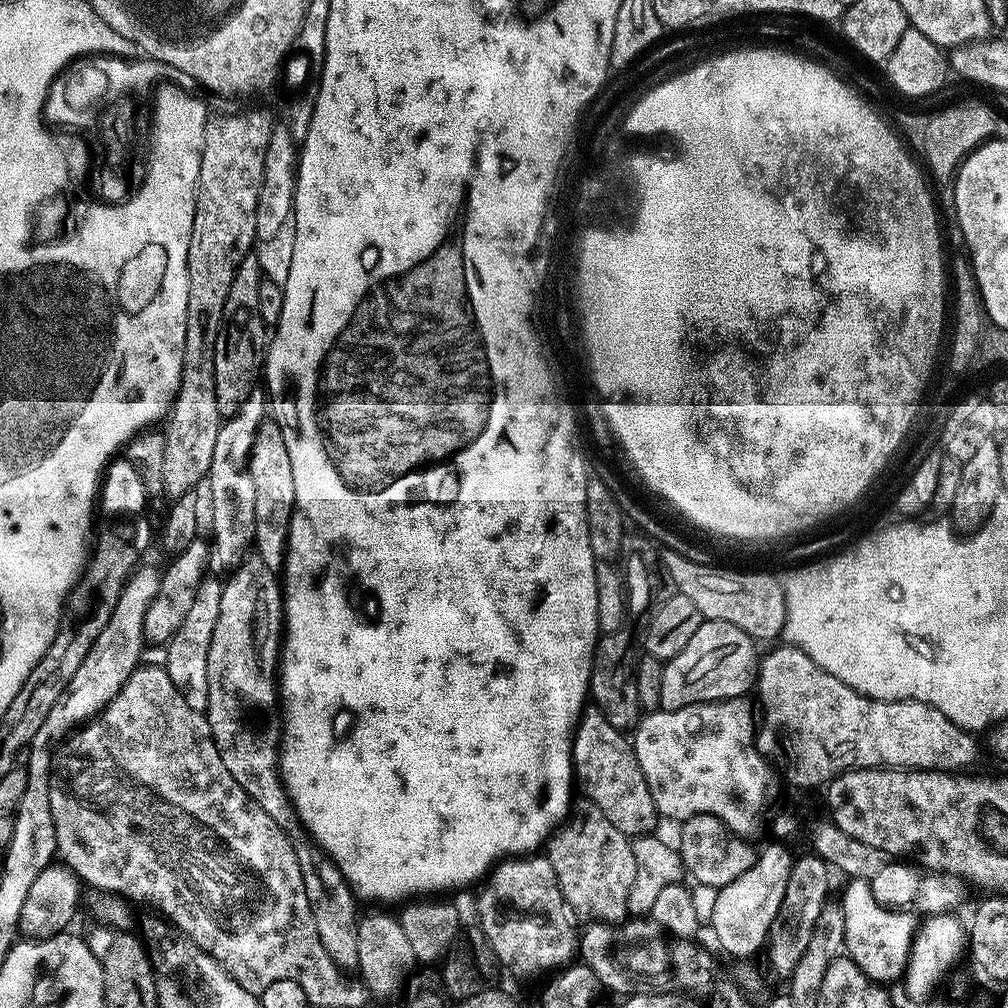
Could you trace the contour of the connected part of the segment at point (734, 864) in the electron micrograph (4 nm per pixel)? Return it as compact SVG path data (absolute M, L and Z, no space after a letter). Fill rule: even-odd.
M698 814L691 816L679 825L680 844L678 851L680 860L684 864L685 873L697 884L721 888L741 874L746 874L750 866L754 866L758 852L752 849L747 839L742 836L734 836L728 831L728 827L718 818L710 814Z

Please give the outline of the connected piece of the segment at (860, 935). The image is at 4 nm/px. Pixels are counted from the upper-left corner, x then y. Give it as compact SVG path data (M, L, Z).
M849 879L844 888L844 897L838 900L844 911L843 951L853 962L878 984L891 986L899 981L907 967L914 935L914 923L904 910L889 910L880 904L872 885L864 880Z

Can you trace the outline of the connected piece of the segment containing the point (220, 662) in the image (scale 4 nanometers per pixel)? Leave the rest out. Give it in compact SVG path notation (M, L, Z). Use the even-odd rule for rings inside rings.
M249 554L238 567L231 569L229 580L223 581L224 589L222 590L222 606L218 606L218 622L214 622L214 638L210 638L210 654L206 654L206 682L208 683L208 710L207 717L210 722L210 730L214 742L218 746L218 754L222 754L222 762L226 762L226 770L230 770L230 774L234 774L234 782L238 782L238 786L242 786L242 790L254 802L258 802L258 806L262 806L262 810L266 810L266 814L270 814L270 818L274 818L274 822L278 822L281 826L288 826L293 823L294 809L292 801L288 798L288 792L284 789L284 781L280 779L280 769L278 767L278 749L282 739L282 732L279 727L272 728L272 723L277 723L278 716L272 711L278 708L278 661L282 655L282 617L284 615L284 604L282 601L282 586L278 581L277 573L270 566L266 566L266 562L262 560L260 555Z

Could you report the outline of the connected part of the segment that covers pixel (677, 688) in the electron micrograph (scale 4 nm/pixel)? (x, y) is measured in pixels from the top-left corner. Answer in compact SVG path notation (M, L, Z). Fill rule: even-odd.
M701 619L694 638L686 642L686 650L682 650L672 660L664 664L662 674L662 694L660 708L666 712L673 712L691 704L706 704L709 700L735 700L745 697L753 691L758 675L758 655L756 656L757 641L746 634L746 630L738 630L730 622Z

